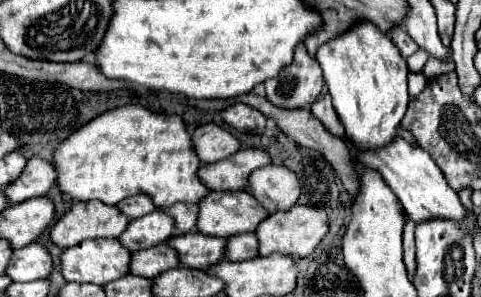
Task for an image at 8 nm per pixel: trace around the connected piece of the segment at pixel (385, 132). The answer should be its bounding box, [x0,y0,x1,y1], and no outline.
[316,21,408,153]

